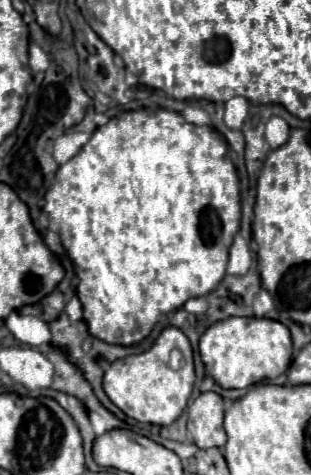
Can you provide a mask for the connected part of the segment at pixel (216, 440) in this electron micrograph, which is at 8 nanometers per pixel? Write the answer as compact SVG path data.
M202 393L188 409L188 435L190 441L200 449L224 447L226 431L222 427L224 419L224 399L216 393Z

